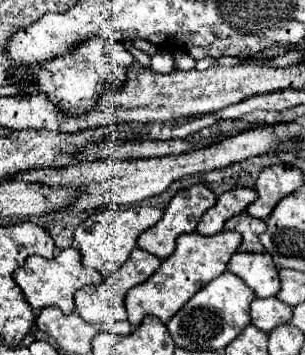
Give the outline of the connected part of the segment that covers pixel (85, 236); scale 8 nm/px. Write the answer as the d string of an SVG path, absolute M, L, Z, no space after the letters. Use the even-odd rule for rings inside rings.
M132 206L128 210L102 210L92 214L74 232L76 248L82 254L82 264L86 268L98 270L104 278L110 276L128 260L130 252L136 248L138 236L150 226L154 226L160 218L162 218L162 210L152 206Z

